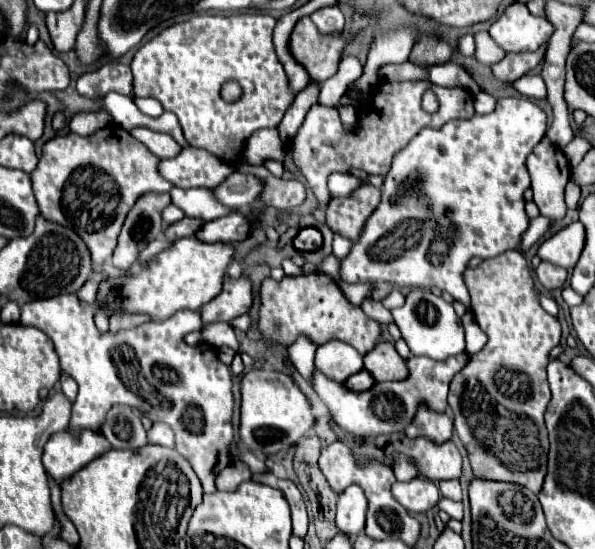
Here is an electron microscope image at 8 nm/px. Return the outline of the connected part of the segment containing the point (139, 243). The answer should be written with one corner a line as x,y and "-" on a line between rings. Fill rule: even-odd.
147,193
147,197
139,197
119,233
119,241
111,259
115,267
123,271
129,269
137,263
139,253
149,245
149,241
161,237
161,213
169,203
169,193

